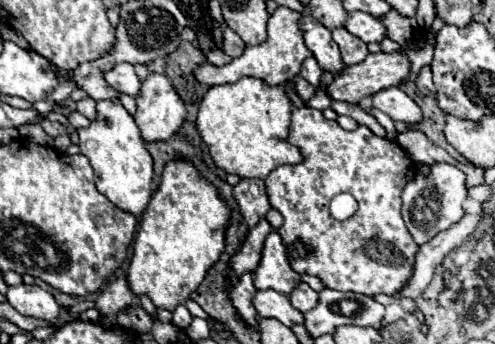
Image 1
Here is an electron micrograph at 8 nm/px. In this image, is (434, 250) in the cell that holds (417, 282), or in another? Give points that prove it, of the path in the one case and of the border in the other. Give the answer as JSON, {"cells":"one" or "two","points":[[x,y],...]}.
{"cells":"one","points":[[422,266]]}

